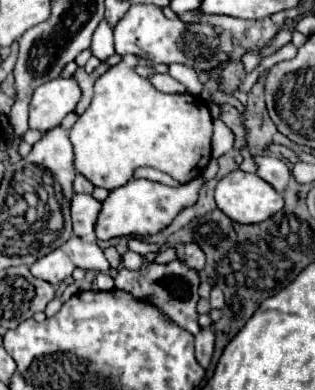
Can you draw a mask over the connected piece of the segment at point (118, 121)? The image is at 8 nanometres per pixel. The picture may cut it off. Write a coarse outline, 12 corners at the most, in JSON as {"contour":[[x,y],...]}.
{"contour":[[127,54],[69,130],[75,172],[181,184],[211,160],[205,102],[157,92]]}

